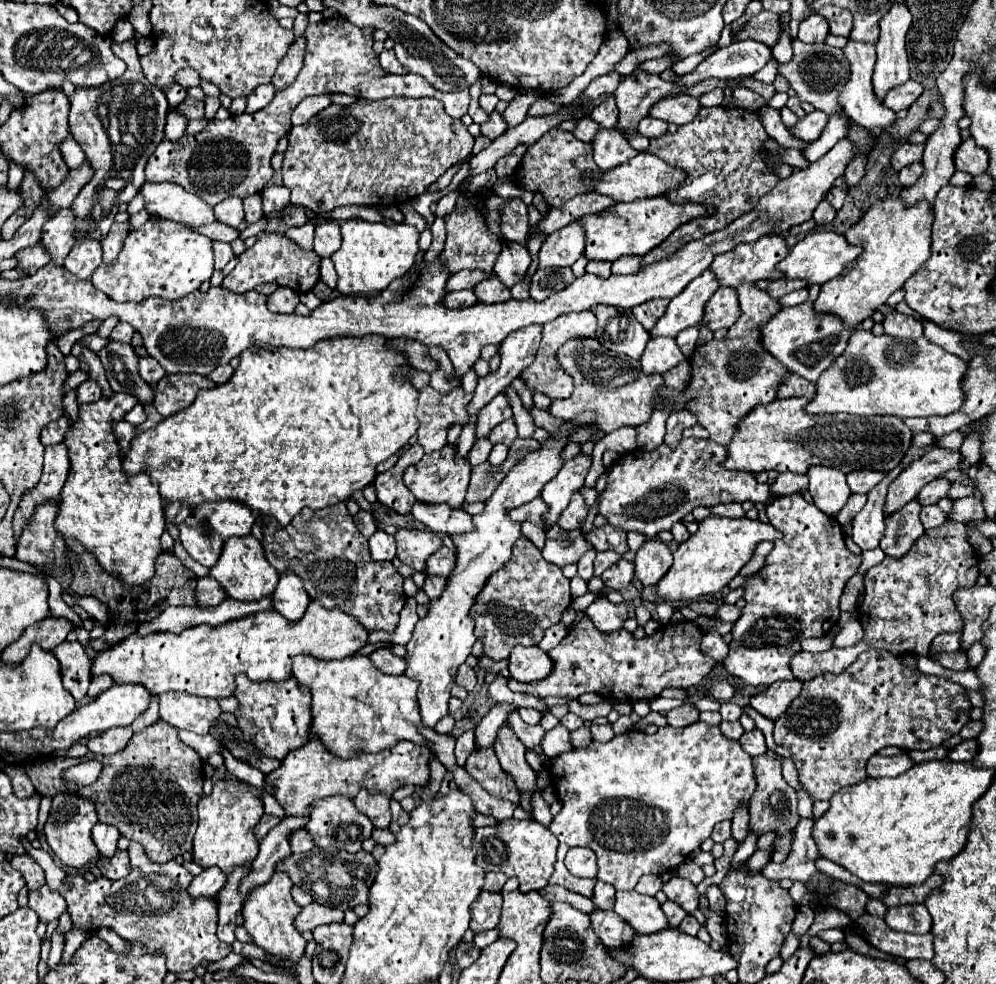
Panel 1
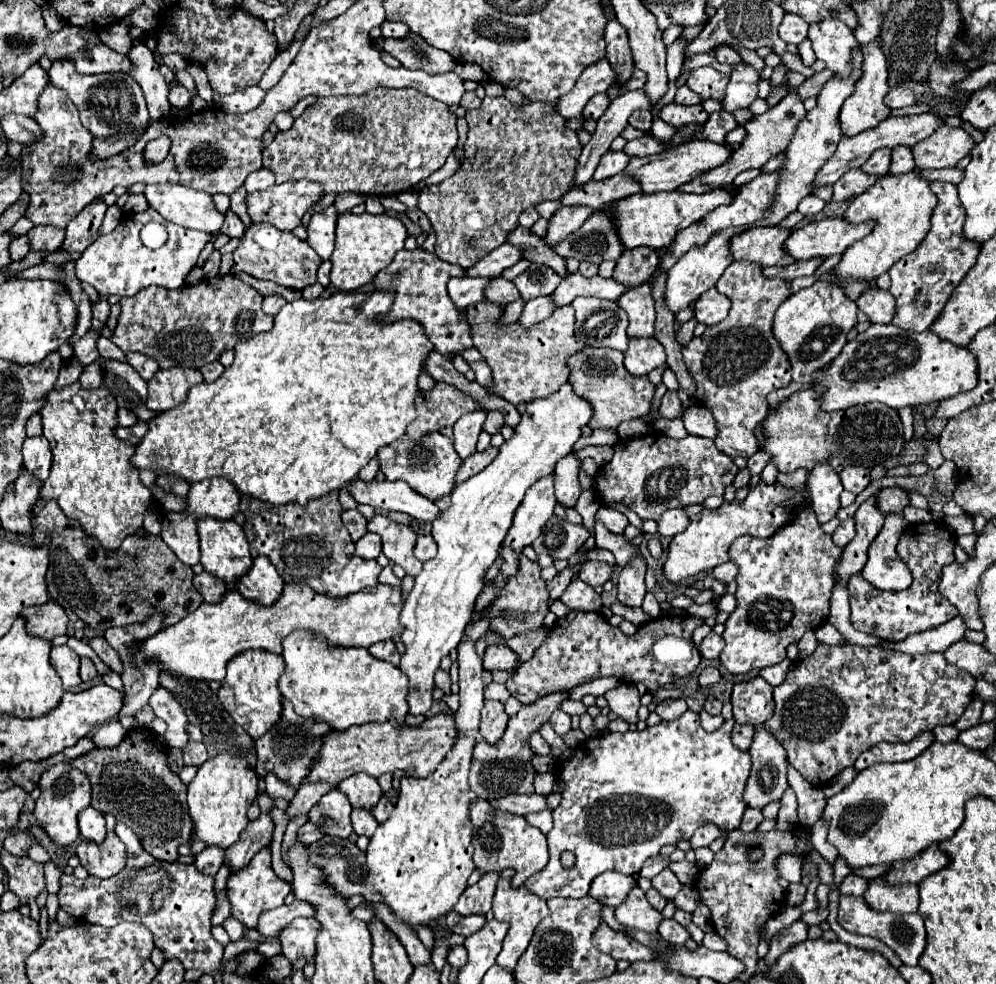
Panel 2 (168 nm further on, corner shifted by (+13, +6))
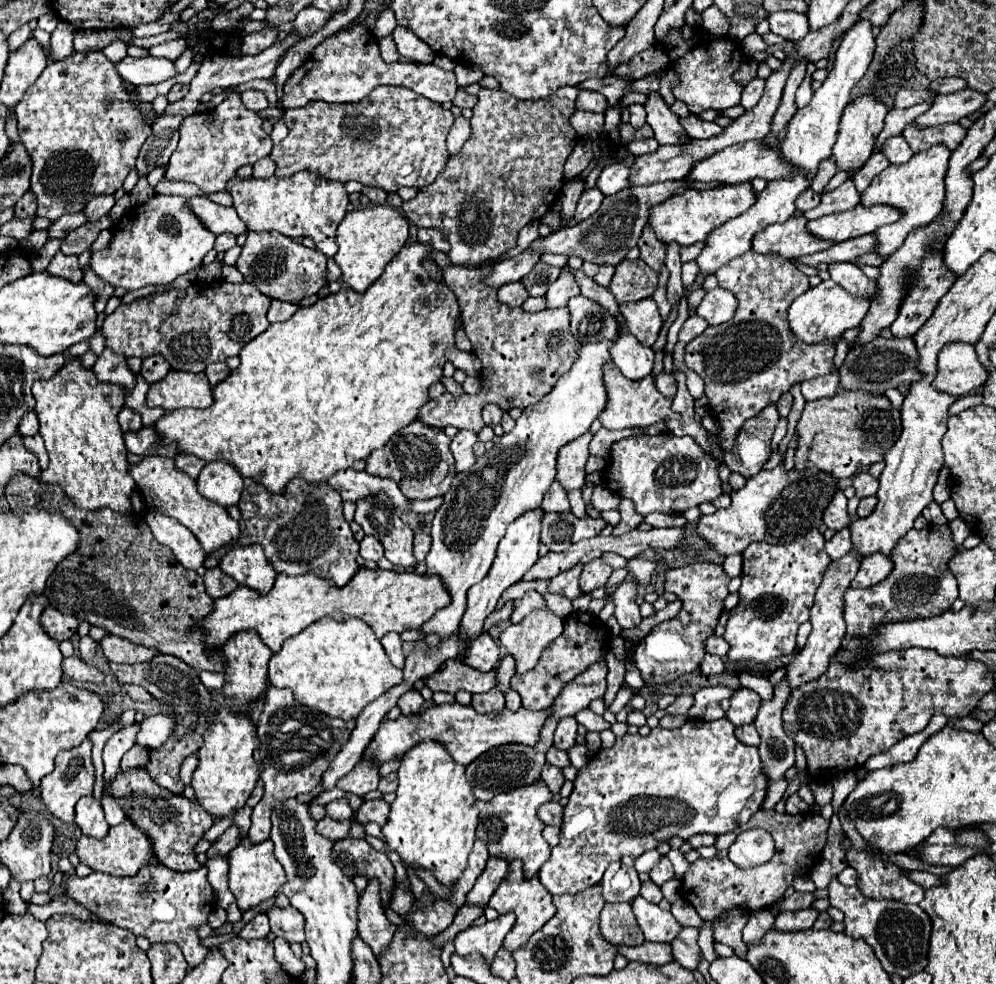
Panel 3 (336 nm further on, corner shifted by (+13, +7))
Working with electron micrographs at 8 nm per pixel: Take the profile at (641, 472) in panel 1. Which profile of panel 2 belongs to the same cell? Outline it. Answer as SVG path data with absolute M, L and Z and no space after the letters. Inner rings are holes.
M650 433L640 439L622 439L614 445L614 457L600 467L598 471L598 483L596 491L604 503L614 503L620 501L628 505L632 511L646 511L646 519L658 519L666 509L674 507L688 507L694 503L704 503L706 497L710 495L722 495L728 485L732 485L734 477L738 473L738 467L734 461L720 453L714 445L714 441L688 435L686 439L670 439L662 433Z

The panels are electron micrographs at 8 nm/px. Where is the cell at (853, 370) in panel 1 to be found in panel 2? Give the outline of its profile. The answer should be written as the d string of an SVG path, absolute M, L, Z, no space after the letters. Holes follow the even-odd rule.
M870 325L854 341L848 341L842 353L830 363L826 373L816 371L818 383L826 387L824 409L838 411L866 403L886 403L892 409L938 403L978 383L976 357L954 343L940 341L932 331L910 333L896 325Z

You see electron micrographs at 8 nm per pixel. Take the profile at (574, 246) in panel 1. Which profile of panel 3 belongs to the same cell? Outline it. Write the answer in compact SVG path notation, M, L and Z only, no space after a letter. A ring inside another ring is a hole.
M590 188L590 190L586 190L586 192L582 194L578 206L576 206L574 220L576 220L576 222L582 222L582 220L590 218L590 216L598 210L598 206L600 206L602 200L604 200L604 194L602 194L598 188Z

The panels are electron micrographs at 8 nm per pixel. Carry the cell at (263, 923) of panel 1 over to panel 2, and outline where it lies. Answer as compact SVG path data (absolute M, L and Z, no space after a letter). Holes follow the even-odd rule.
M262 849L260 853L256 853L256 857L252 857L252 861L244 867L232 873L232 877L228 877L228 899L232 905L232 917L236 917L238 921L244 923L244 927L254 929L258 915L266 909L274 909L284 905L286 895L290 893L290 883L280 879L270 865L270 849Z

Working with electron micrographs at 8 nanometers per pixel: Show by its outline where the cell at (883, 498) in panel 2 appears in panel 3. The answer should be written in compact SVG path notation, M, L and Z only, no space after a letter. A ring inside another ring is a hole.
M868 496L868 498L862 498L862 500L860 500L860 506L858 506L858 516L860 516L860 518L866 518L868 514L872 514L872 512L874 512L876 504L878 504L876 496Z

